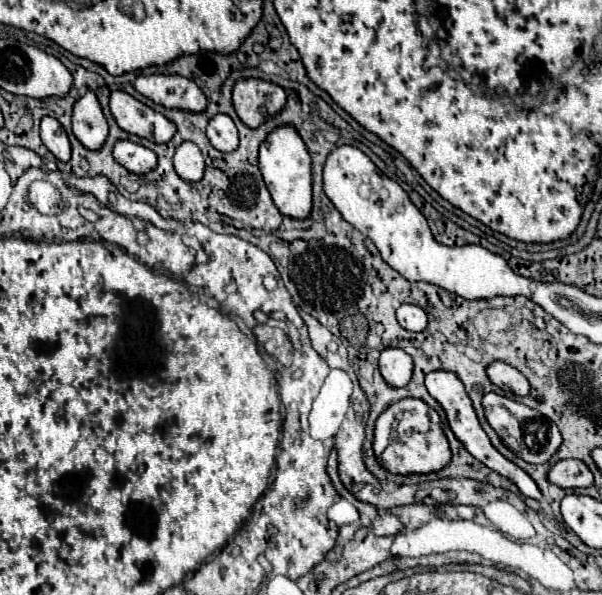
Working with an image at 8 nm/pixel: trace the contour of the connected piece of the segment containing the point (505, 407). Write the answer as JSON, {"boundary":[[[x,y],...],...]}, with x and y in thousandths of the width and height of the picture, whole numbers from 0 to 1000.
{"boundary":[[[812,659],[812,662],[802,666],[802,686],[806,686],[806,699],[809,699],[812,713],[829,729],[836,746],[852,763],[869,770],[872,776],[902,780],[932,753],[935,733],[932,733],[925,713],[919,706],[905,703],[899,692],[892,692],[892,689],[885,689],[885,686],[865,679],[865,676],[846,672],[846,669],[832,666],[832,662],[822,662],[822,659]]]}

